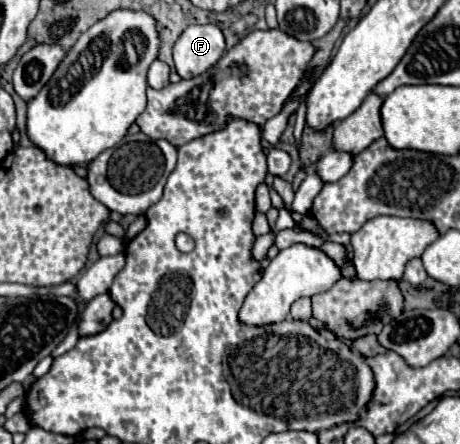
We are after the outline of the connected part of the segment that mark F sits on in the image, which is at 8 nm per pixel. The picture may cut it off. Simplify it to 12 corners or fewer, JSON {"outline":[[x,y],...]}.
{"outline":[[217,24],[187,26],[173,46],[181,78],[211,68],[225,50]]}

